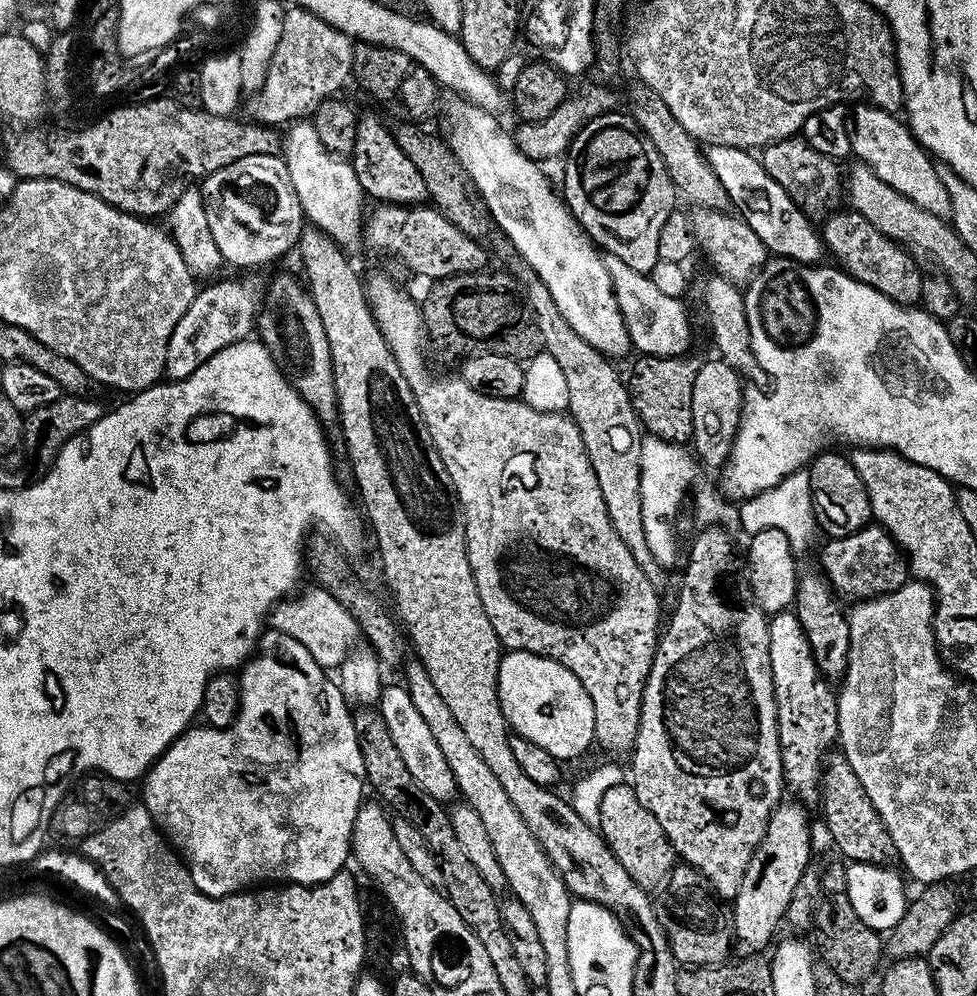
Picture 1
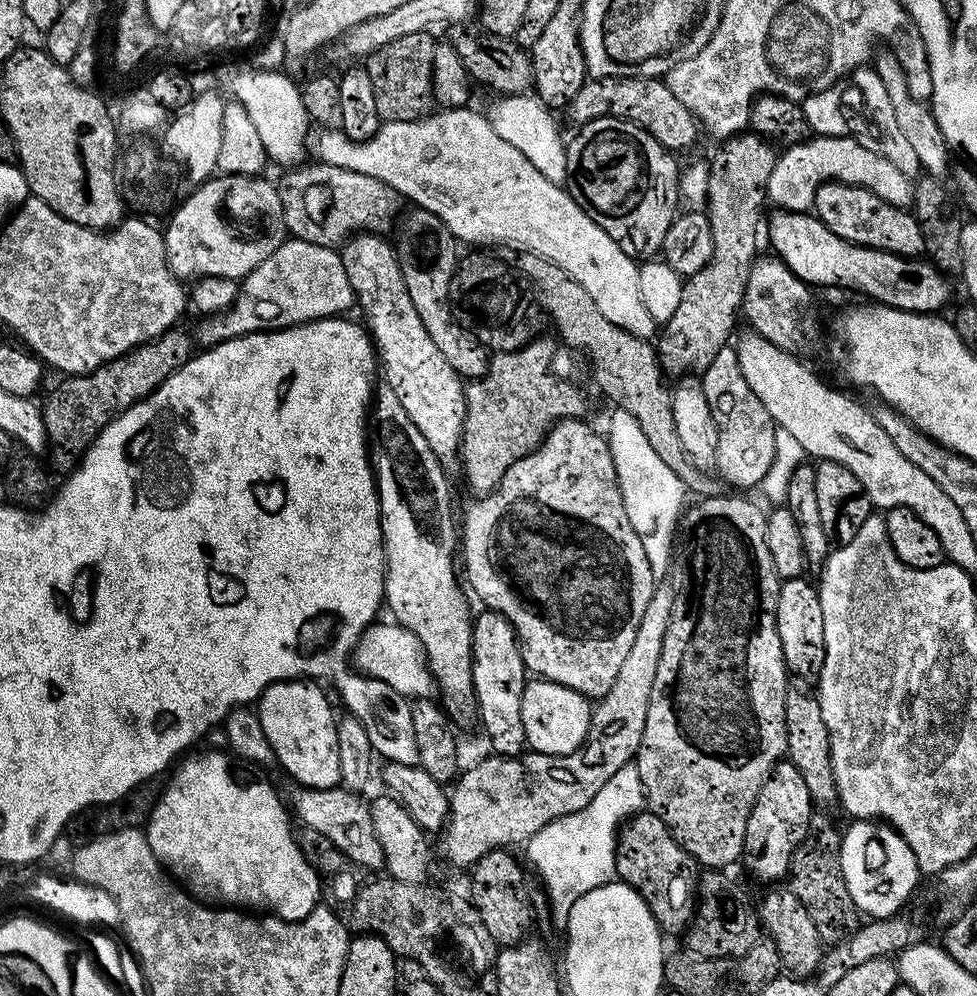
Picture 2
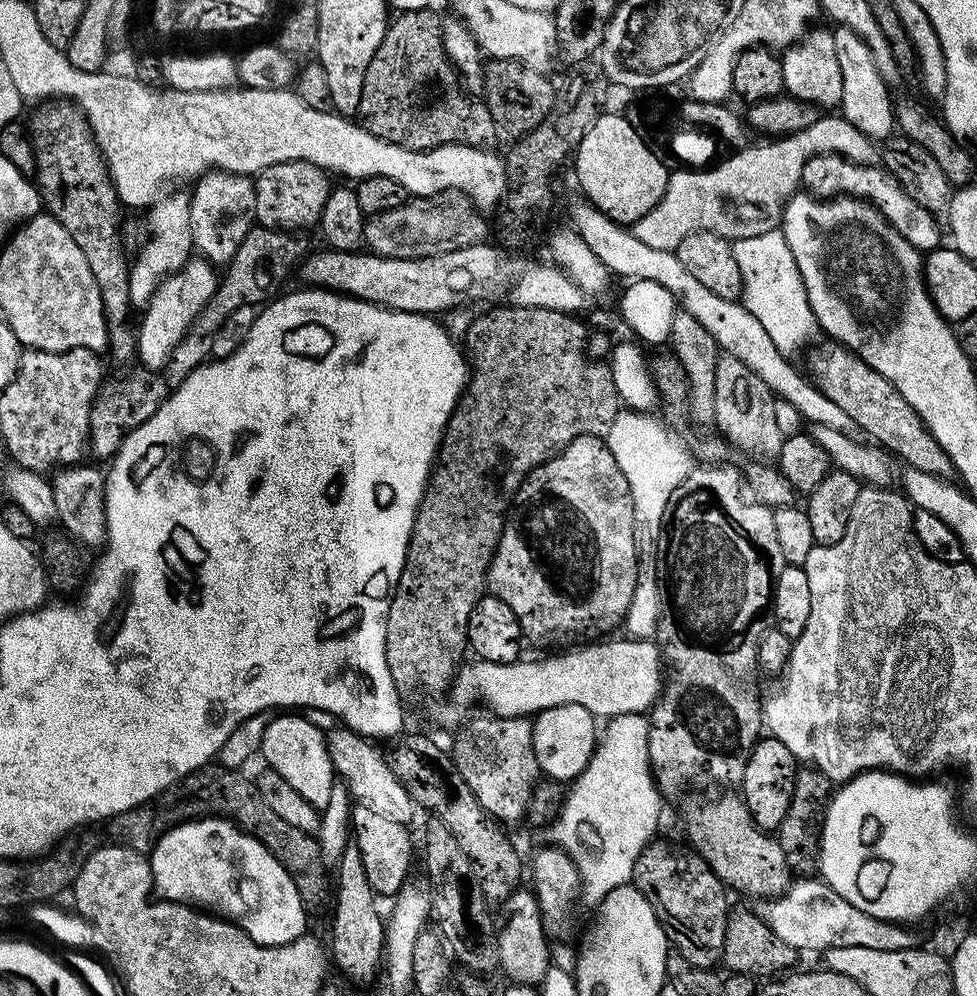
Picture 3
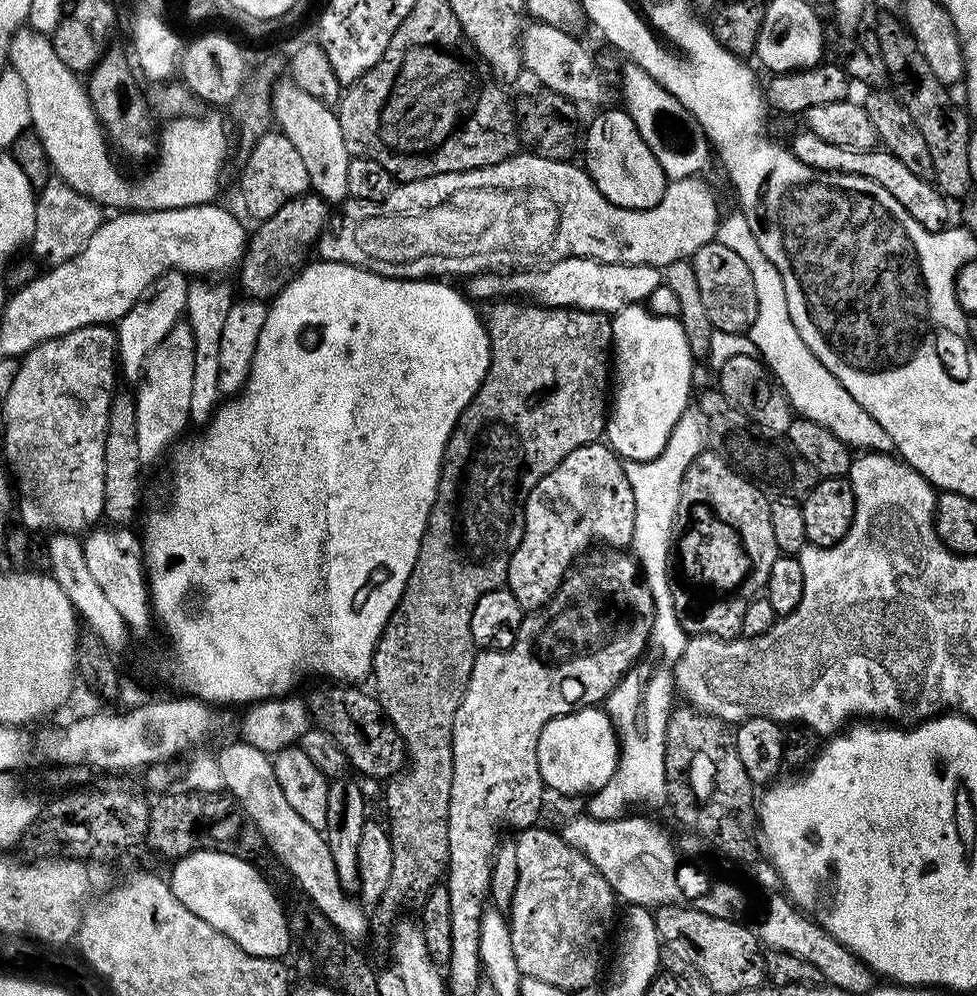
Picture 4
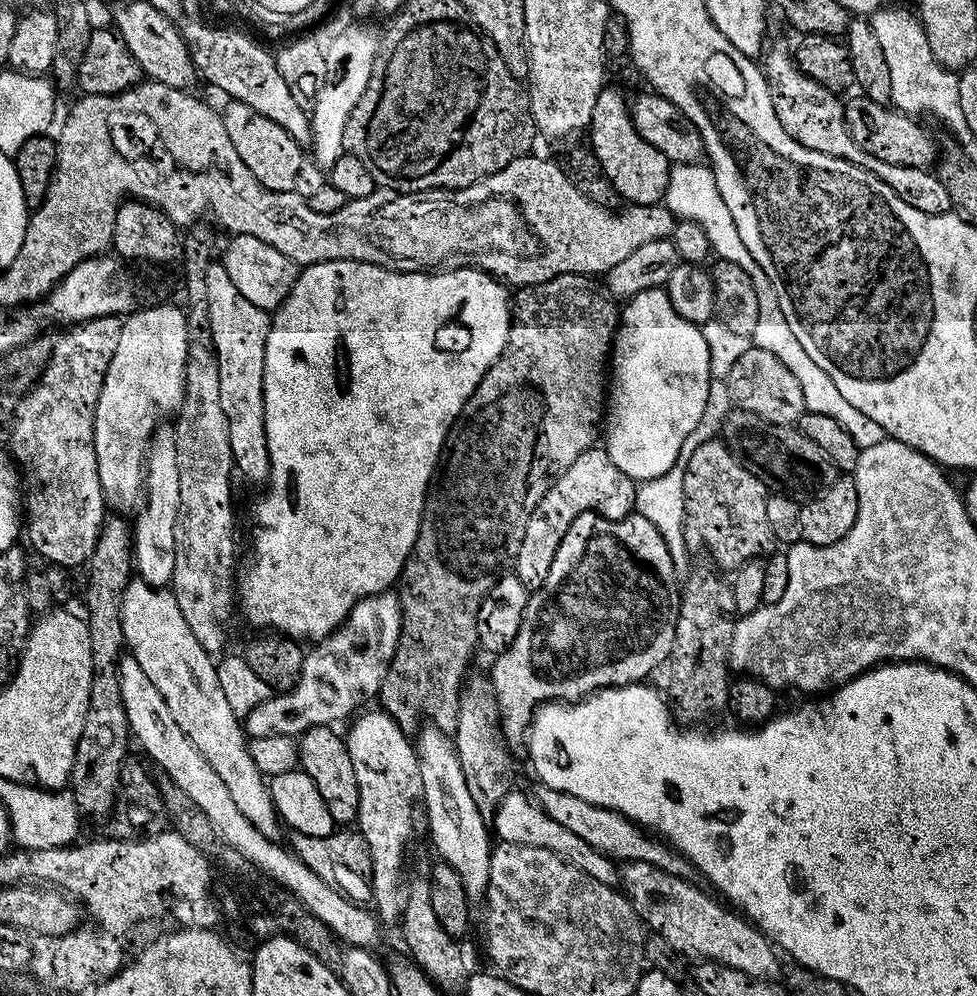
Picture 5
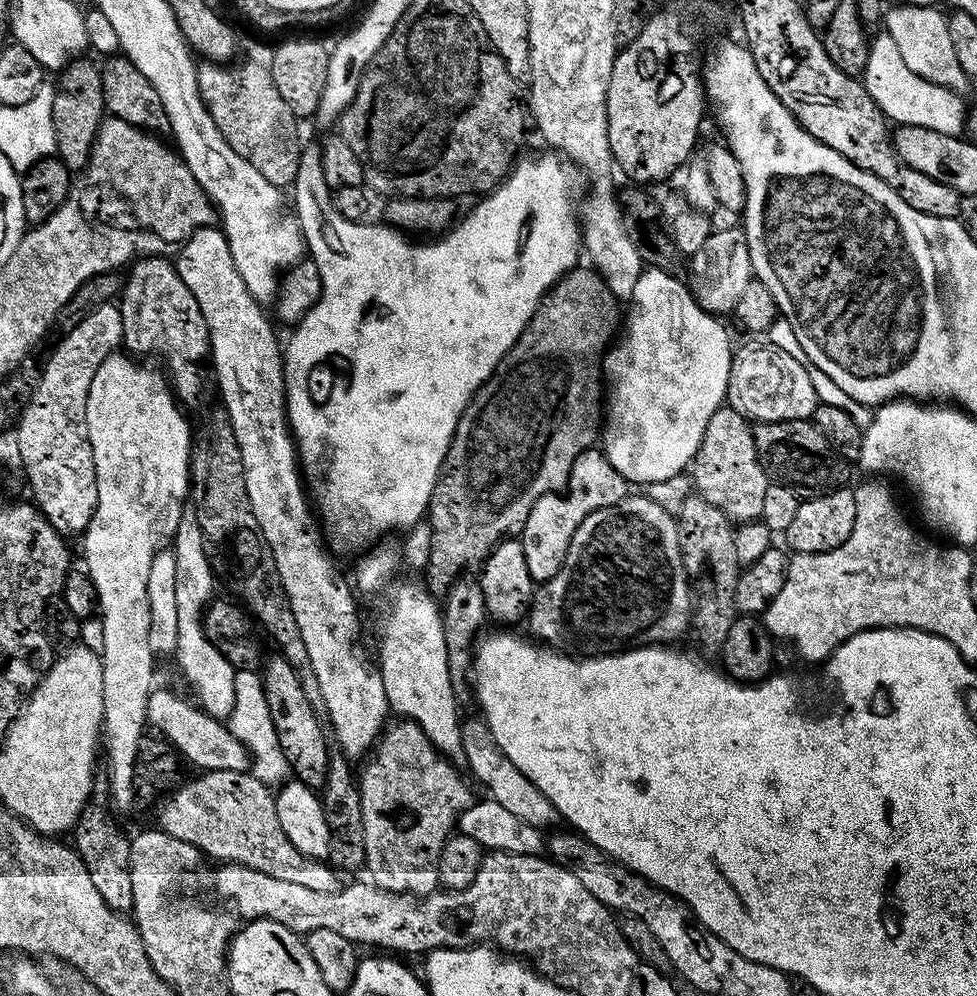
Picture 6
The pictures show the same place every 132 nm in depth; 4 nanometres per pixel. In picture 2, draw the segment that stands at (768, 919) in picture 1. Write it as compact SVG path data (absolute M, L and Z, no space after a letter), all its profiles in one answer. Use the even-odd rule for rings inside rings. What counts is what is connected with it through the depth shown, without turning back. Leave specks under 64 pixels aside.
M789 760L777 763L759 791L746 824L746 838L740 860L754 879L774 884L789 873L794 852L811 833L810 820L813 813L814 801L798 768Z

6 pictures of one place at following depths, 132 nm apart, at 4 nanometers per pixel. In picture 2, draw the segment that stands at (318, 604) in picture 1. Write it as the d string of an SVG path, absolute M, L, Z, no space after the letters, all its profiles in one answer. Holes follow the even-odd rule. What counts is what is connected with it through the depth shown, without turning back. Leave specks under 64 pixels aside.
M375 621L360 635L353 652L353 667L361 675L386 683L405 698L429 697L434 690L434 681L428 668L424 647L410 630L395 622L386 622Z

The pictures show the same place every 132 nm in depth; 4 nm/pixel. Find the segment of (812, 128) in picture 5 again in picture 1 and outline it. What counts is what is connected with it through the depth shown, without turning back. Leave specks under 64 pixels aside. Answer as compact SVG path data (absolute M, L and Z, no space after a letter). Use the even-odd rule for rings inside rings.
M851 210L831 212L823 217L824 228L822 224L822 239L827 255L832 255L837 260L833 261L848 275L886 294L886 298L890 298L894 303L919 305L924 276L921 265L916 263L914 257L898 242L886 238L882 230L870 226L870 222L862 218L862 214Z

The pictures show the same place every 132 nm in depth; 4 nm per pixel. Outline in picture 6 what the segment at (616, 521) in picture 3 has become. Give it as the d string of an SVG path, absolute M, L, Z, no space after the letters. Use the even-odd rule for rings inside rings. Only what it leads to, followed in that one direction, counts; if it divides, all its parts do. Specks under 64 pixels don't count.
M603 451L583 452L570 470L566 487L538 498L536 506L530 510L530 518L526 518L523 532L518 537L526 558L526 570L530 570L532 581L543 582L554 578L554 574L558 574L558 570L564 565L566 550L570 546L570 538L574 538L574 530L578 530L581 522L594 509L614 506L629 495L629 492L630 484L611 465Z

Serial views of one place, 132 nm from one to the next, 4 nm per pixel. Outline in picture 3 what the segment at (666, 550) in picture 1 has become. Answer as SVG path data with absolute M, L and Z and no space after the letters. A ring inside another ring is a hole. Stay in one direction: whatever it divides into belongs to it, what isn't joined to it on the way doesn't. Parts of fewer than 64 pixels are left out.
M621 410L620 413L614 418L614 426L610 426L610 430L608 431L606 437L606 443L608 449L610 450L610 454L614 454L614 462L618 462L618 470L622 470L622 474L626 478L626 482L630 486L630 494L632 495L632 505L634 506L634 538L636 539L636 554L638 557L638 582L634 586L634 598L630 604L630 610L628 611L627 616L624 618L623 627L625 629L628 628L627 635L632 638L644 638L649 634L655 633L656 623L658 622L658 618L660 617L660 601L662 599L662 584L658 579L658 572L656 576L656 564L658 568L658 548L656 552L656 543L661 543L662 540L662 529L666 524L666 513L670 507L670 494L674 494L674 490L678 490L678 486L682 481L688 477L690 469L693 467L694 460L690 455L685 441L683 439L679 440L678 437L675 436L677 433L673 431L671 427L665 426L659 419L656 420L652 417L652 414L645 414L643 411L633 411L633 410Z

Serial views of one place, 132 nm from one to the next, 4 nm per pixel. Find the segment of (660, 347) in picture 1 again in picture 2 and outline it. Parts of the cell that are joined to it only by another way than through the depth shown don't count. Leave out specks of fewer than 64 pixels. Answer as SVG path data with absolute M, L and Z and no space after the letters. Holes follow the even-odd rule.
M471 107L467 108L446 108L443 110L433 111L427 116L422 116L418 120L390 120L381 123L379 130L370 137L369 140L352 140L342 130L324 130L319 134L316 140L316 152L319 163L329 164L334 167L341 167L343 170L356 171L358 174L366 174L371 178L380 179L386 186L392 187L399 192L405 201L410 202L418 208L425 208L430 214L434 214L445 224L450 230L450 234L455 236L461 245L472 244L468 246L484 246L480 244L509 244L510 247L516 248L520 252L533 252L542 258L546 258L550 262L554 262L554 266L562 266L562 270L566 270L566 274L570 274L570 278L574 278L574 282L578 282L582 286L582 290L586 290L586 294L590 294L590 298L594 298L594 306L598 306L598 310L602 310L602 315L609 321L614 322L614 326L622 326L622 330L626 330L630 334L634 334L638 338L648 340L655 337L658 332L658 325L654 317L650 314L650 310L646 310L646 305L642 303L642 294L638 290L638 274L640 269L637 261L633 257L627 256L618 246L618 242L614 242L614 238L610 238L610 234L606 234L606 230L602 230L602 226L594 223L588 215L578 206L578 202L574 202L574 198L569 196L567 191L561 185L555 184L549 178L543 176L526 160L522 153L500 138L494 132L494 127L488 120L487 115L472 112Z

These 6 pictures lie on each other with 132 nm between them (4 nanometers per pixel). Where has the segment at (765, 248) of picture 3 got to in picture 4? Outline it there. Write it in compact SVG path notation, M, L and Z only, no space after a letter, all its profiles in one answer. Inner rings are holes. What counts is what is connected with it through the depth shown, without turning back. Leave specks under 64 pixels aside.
M739 214L725 215L718 225L718 243L730 246L734 254L739 254L754 278L754 290L758 290L758 318L754 318L754 326L748 329L746 335L756 347L759 359L767 364L769 372L786 394L793 413L810 422L818 422L818 426L826 426L826 430L838 434L838 438L842 438L842 442L849 444L849 447L891 453L893 447L890 434L886 434L886 430L878 426L872 415L862 410L862 406L858 406L850 394L846 394L842 382L838 382L838 378L834 378L834 374L830 374L830 370L826 370L826 366L814 358L810 346L802 342L794 322L790 322L782 274L778 274L770 258L762 254L762 246L758 246L754 230L750 230L746 218Z

